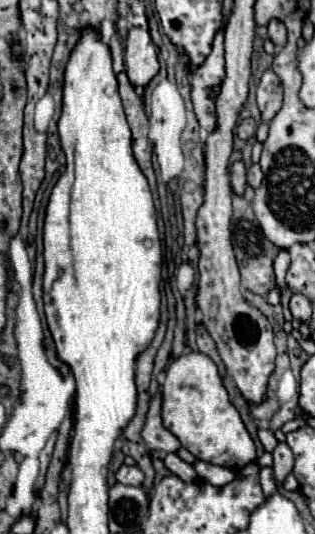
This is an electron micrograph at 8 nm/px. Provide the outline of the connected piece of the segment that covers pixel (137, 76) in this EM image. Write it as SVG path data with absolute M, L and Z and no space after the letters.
M130 27L124 61L126 61L126 73L132 85L146 87L150 79L158 73L160 69L158 55L156 55L156 47L148 29Z

